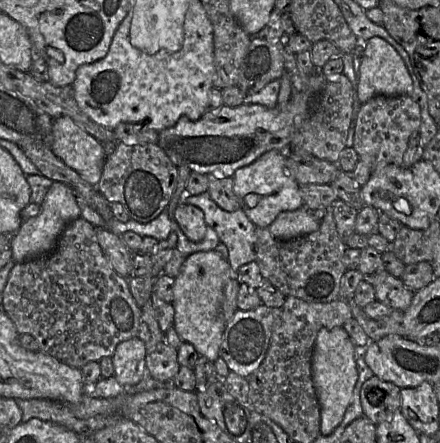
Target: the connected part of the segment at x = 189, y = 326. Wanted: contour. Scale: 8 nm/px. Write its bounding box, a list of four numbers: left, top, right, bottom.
[173,250,235,362]

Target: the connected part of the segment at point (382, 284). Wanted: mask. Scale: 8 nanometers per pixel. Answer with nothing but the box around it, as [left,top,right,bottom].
[374,270,415,312]

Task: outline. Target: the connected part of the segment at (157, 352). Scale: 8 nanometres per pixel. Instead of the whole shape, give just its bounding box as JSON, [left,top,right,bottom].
[146,342,180,382]

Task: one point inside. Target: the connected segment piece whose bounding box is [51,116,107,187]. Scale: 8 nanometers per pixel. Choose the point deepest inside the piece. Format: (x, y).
(79, 150)

